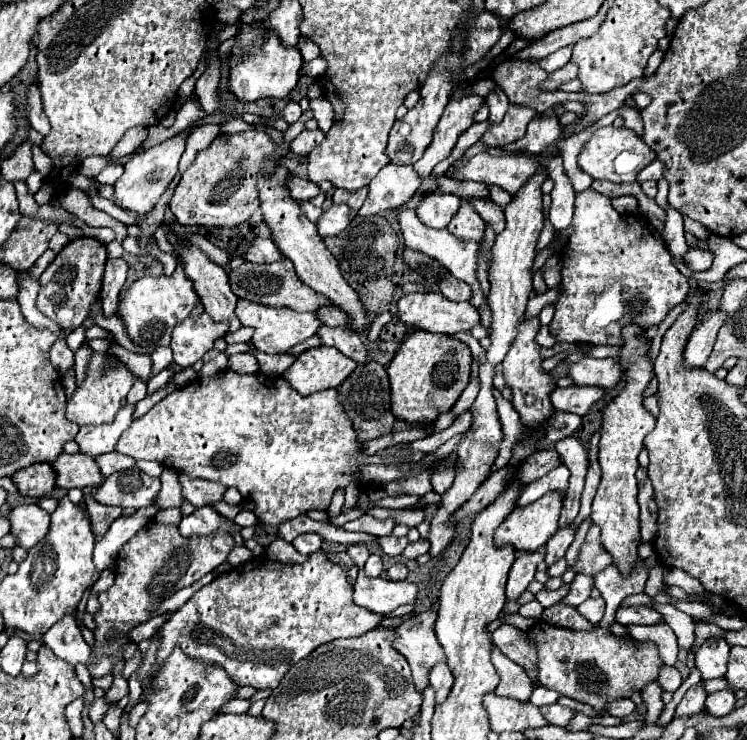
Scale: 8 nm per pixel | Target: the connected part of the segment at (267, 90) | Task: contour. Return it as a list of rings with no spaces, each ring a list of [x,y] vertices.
[[[250,24],[236,34],[236,46],[230,50],[230,92],[240,100],[252,102],[260,98],[286,98],[300,80],[302,56],[298,48],[282,48],[274,30],[268,30],[264,42],[262,24]]]

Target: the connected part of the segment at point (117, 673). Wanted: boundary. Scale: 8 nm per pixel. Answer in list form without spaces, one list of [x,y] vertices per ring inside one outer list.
[[[120,660],[120,662],[114,666],[114,670],[112,670],[114,682],[112,682],[112,686],[106,690],[106,696],[104,696],[108,704],[114,704],[114,702],[118,702],[120,698],[124,698],[124,696],[128,694],[128,680],[122,676],[122,668],[124,668],[124,660]]]

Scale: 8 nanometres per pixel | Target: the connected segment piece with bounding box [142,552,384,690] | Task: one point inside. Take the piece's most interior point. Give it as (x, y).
(256, 621)

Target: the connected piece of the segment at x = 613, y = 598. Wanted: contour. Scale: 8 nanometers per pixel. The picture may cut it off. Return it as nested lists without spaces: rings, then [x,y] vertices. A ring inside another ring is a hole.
[[[610,564],[608,568],[604,568],[602,572],[598,572],[598,576],[594,576],[596,580],[596,588],[600,590],[602,598],[606,600],[606,614],[600,620],[598,628],[604,632],[610,632],[612,624],[616,622],[614,612],[618,610],[620,602],[630,596],[630,594],[640,594],[644,592],[644,582],[648,578],[648,572],[644,568],[636,568],[628,578],[624,578],[618,568],[614,564]]]

